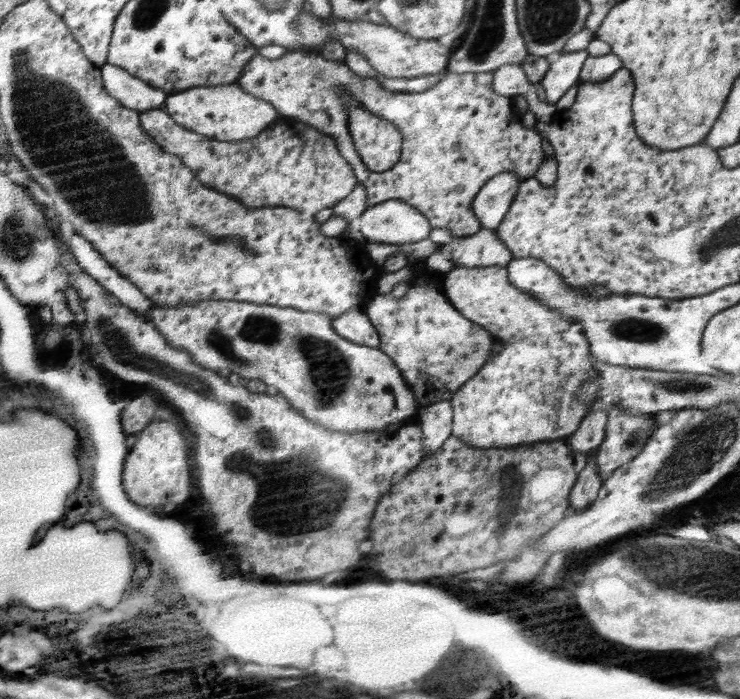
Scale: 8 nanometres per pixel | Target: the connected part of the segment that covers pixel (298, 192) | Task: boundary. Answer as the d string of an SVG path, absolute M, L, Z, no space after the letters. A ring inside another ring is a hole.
M164 107L142 111L140 119L145 131L166 151L178 155L206 187L233 195L249 208L290 207L314 216L320 210L338 204L358 184L353 165L337 149L337 142L329 135L322 134L322 131L294 118L286 117L286 120L280 120L256 137L244 141L219 141L198 134L174 122Z

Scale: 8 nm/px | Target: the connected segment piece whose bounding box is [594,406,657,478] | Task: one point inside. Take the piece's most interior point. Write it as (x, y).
(626, 435)

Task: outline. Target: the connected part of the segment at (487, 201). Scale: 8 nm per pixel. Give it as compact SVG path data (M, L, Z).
M509 170L506 174L497 174L494 182L486 181L486 190L478 194L478 218L482 218L482 228L494 229L505 220L520 189L522 178L518 173Z

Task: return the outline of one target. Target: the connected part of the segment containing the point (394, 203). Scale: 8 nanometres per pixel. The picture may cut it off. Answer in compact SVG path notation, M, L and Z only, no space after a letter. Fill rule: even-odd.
M398 199L381 202L380 205L372 205L360 215L360 232L368 243L382 243L383 245L404 245L413 247L415 242L428 239L428 234L433 225L428 224L428 219L417 207Z

